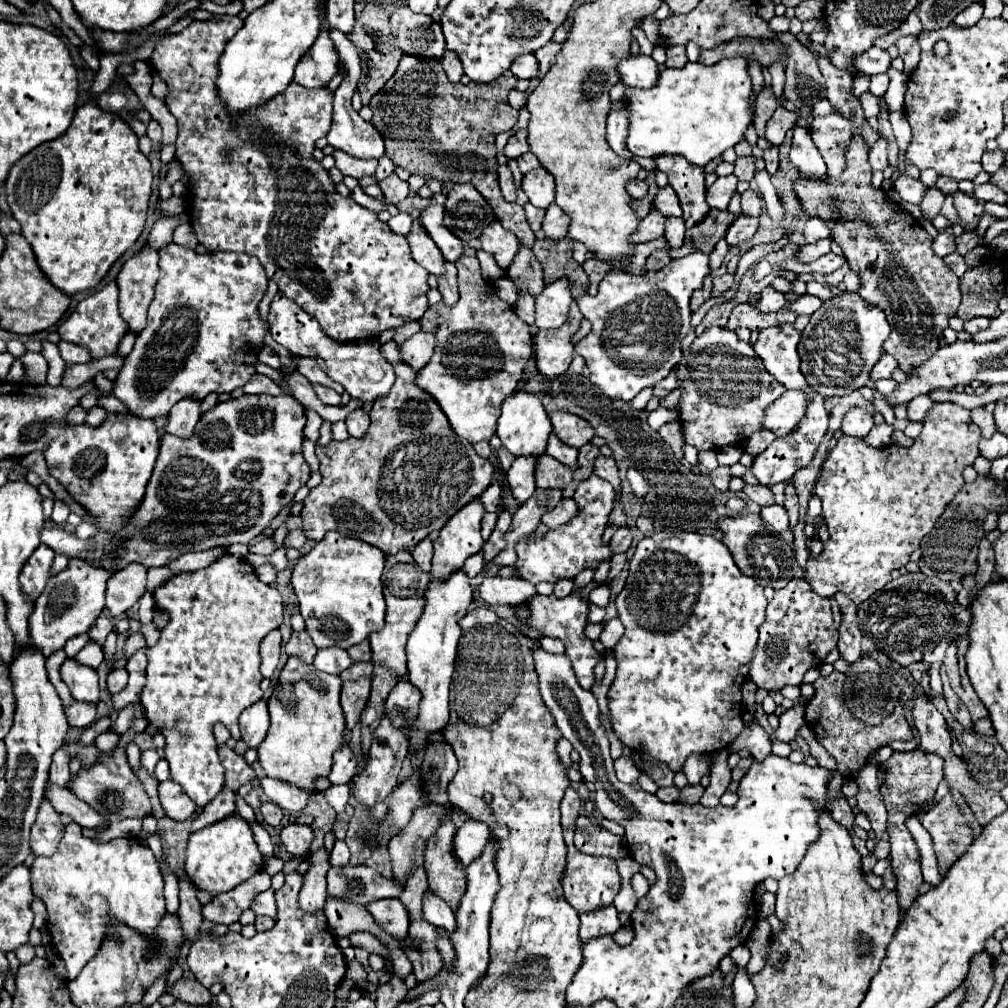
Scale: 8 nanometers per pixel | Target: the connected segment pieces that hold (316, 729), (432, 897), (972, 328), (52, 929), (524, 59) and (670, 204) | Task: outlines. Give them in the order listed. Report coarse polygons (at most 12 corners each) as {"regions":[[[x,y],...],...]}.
{"regions":[[[289,656],[259,746],[267,776],[315,792],[345,744],[341,678]],[[437,894],[423,896],[427,922],[455,932],[457,918]],[[975,318],[965,322],[963,330],[977,334],[987,328],[991,318]],[[65,826],[31,864],[69,980],[113,924],[147,938],[163,876],[133,838]],[[519,56],[511,64],[513,76],[531,78],[537,74],[537,58]],[[671,186],[655,194],[653,208],[663,216],[681,216]]]}

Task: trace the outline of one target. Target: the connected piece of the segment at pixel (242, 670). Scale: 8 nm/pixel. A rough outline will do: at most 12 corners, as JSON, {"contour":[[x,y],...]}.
{"contour":[[225,554],[153,592],[141,704],[171,780],[223,788],[213,724],[239,740],[283,598]]}

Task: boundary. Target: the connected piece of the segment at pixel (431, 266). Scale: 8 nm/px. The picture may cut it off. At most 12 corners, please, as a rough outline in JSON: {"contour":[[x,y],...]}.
{"contour":[[419,220],[407,242],[429,274],[445,274],[445,258]]}

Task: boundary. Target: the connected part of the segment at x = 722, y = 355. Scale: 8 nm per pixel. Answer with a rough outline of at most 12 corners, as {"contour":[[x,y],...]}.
{"contour":[[707,328],[675,366],[697,450],[741,444],[785,392],[743,340]]}

